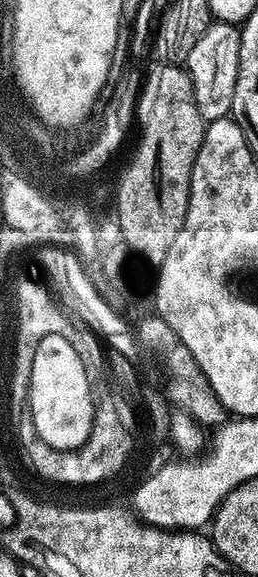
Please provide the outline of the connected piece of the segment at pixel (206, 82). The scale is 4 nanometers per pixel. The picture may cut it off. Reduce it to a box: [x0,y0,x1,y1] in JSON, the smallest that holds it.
[185,21,241,121]

